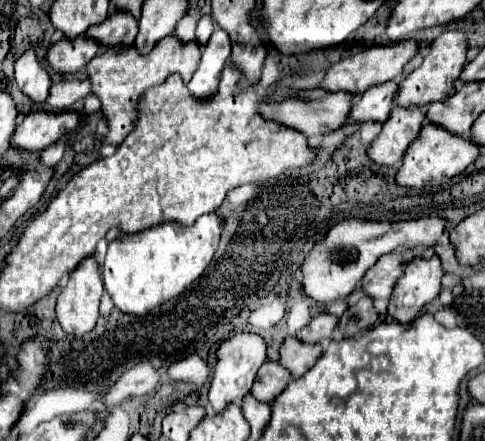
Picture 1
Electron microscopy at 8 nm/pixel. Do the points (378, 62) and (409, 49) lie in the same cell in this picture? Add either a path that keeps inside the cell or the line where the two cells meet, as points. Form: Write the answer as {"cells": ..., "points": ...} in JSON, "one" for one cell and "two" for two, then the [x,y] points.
{"cells":"one","points":[[388,65]]}

